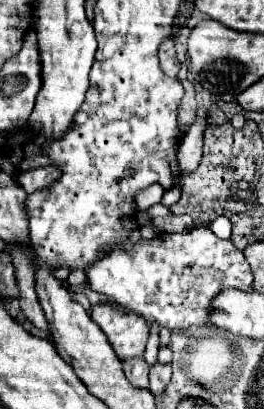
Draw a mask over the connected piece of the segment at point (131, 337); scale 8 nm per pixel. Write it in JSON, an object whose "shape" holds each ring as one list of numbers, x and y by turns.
{"shape":[[97,304,91,308,91,318,105,332,109,344,121,360,129,356,143,356,149,326,141,314,125,312,109,304]]}

